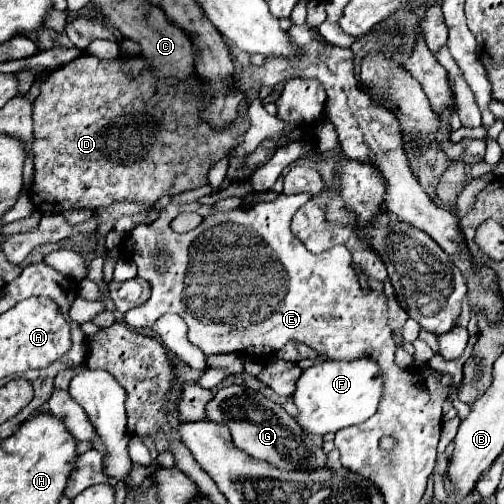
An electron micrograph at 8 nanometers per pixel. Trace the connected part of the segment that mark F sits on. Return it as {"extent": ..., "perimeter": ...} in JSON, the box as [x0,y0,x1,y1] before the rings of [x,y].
{"extent":[294,358,382,434],"perimeter":[[[360,358],[354,362],[318,362],[312,368],[304,370],[296,382],[294,404],[298,414],[294,420],[308,434],[326,434],[338,432],[340,428],[360,424],[368,420],[380,402],[382,396],[382,374],[374,360]]]}

